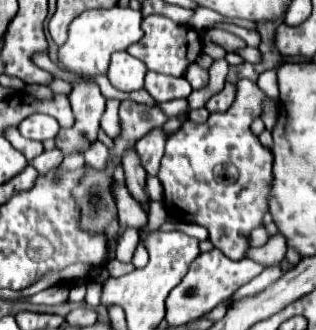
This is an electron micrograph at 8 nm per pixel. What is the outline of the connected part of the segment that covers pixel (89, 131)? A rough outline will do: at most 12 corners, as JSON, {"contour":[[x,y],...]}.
{"contour":[[72,85],[74,125],[54,137],[66,155],[98,141],[106,109],[98,85]]}

